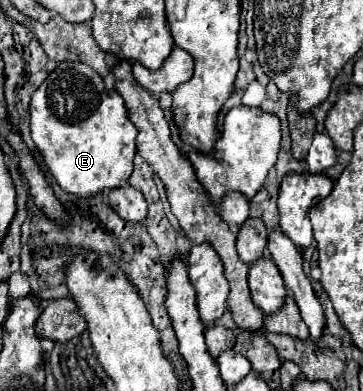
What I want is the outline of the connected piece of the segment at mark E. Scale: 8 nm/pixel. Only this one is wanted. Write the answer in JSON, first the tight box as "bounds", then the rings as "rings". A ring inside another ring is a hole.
{"bounds":[31,62,137,198],"rings":[[[61,62],[45,82],[37,88],[37,92],[31,96],[31,138],[35,146],[39,148],[49,172],[57,180],[57,184],[77,196],[77,198],[89,198],[99,192],[113,190],[127,186],[129,176],[133,172],[133,156],[135,156],[135,136],[137,128],[129,120],[125,102],[119,92],[107,90],[103,84],[103,78],[95,74],[89,66],[81,62]]]}

